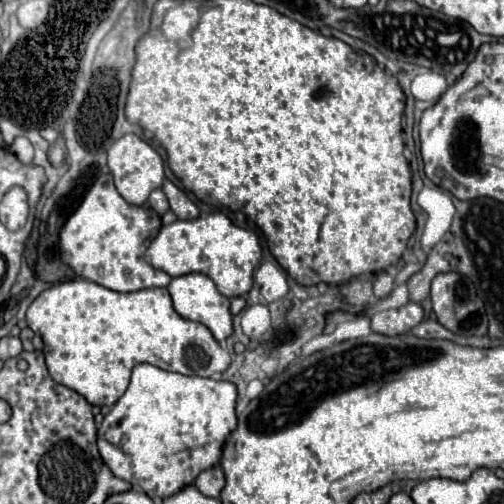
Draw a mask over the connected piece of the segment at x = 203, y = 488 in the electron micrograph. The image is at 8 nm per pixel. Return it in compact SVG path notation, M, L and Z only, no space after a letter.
M219 464L209 470L203 470L195 480L195 488L201 494L211 496L211 498L219 498L223 486L225 486L225 476L223 476L223 468Z

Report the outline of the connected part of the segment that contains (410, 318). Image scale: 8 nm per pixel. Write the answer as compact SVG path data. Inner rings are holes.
M409 302L397 310L383 310L371 316L371 330L385 336L399 336L409 332L423 320L423 308L415 302Z

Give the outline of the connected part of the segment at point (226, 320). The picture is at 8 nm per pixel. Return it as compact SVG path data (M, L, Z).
M185 274L179 278L173 278L169 284L169 294L173 298L173 306L177 310L177 314L181 314L187 320L193 322L201 322L205 324L211 334L215 336L215 340L225 340L233 334L233 316L229 312L229 300L219 294L217 286L213 284L213 280L205 274Z

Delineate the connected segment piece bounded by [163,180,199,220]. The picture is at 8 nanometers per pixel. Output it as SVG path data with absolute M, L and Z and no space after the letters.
M165 180L163 190L167 194L167 200L171 204L171 210L177 214L177 218L181 220L189 220L189 218L197 218L199 216L199 208L169 180Z

